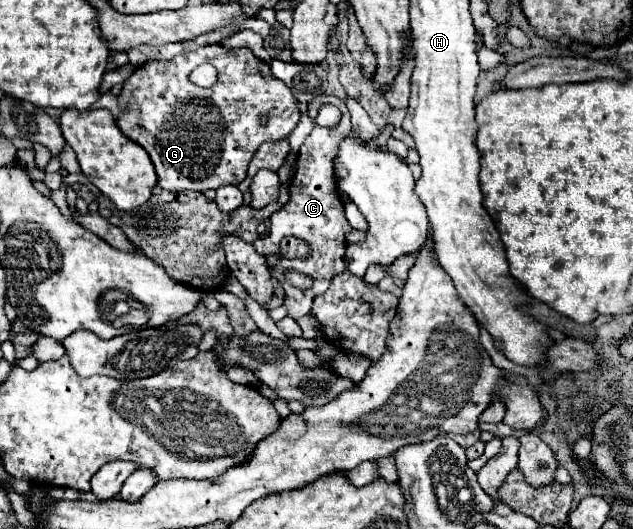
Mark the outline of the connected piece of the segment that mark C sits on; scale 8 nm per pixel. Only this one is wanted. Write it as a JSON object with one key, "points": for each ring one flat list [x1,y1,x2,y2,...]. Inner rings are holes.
{"points":[[319,95,317,99,313,99,313,103,309,103,309,113,317,113,319,107,323,103,333,103,335,107,341,109,341,121,335,127,315,127,311,131,311,135,305,139,305,143,299,149,299,159,297,159,297,169,293,175,293,181,289,185,291,197,289,203,283,205,279,211,275,211,269,217,271,223,271,233,267,239,257,239,253,243,255,251,261,257,269,257,269,255,279,255,279,243,283,237,293,235,293,237,303,237,305,241,309,241,311,249,313,249,313,257,307,261,299,261,299,259,287,259,287,257,279,257,277,265,271,267,271,275,281,281,283,289,285,289,285,307,287,313,293,319,299,319,303,315,309,313,311,303,317,295,325,293,329,289,333,277,341,271,345,271,345,237,347,233,353,231,353,227,349,225,349,221,345,219,345,207,337,195,337,185,335,185,335,175,333,175,333,159,335,159,335,151,337,151,337,143,341,139,341,135,345,131,349,131,351,121,349,121,349,111,345,107,345,101,333,95],[287,269,295,269,301,271,305,275,309,275,313,279,313,287,311,289,295,289,289,283,283,281,283,271]]}

